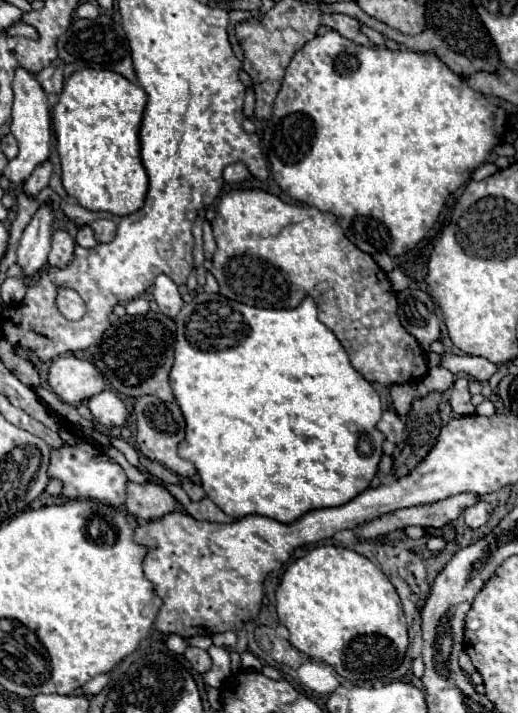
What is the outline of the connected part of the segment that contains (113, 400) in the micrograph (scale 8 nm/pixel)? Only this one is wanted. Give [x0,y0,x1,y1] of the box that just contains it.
[87,390,127,428]

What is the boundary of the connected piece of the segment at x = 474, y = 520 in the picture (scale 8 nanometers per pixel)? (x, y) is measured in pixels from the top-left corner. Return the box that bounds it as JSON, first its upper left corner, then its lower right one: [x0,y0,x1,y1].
[463,500,493,528]

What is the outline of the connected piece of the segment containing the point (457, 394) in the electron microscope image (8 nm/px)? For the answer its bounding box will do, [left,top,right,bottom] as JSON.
[451,378,475,416]

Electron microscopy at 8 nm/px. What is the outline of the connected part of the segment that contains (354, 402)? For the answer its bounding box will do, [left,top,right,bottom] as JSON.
[169,294,385,524]

